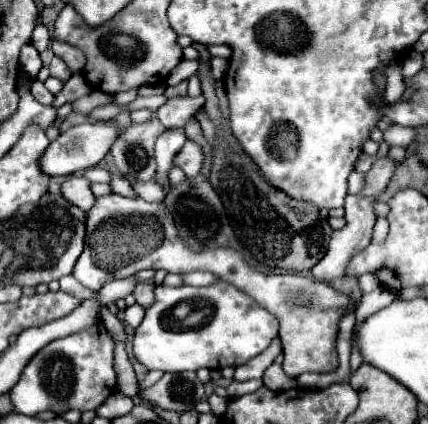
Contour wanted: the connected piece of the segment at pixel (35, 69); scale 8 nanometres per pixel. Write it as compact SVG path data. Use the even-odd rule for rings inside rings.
M27 43L22 47L19 61L23 71L36 79L42 68L42 61L39 52L31 43Z

